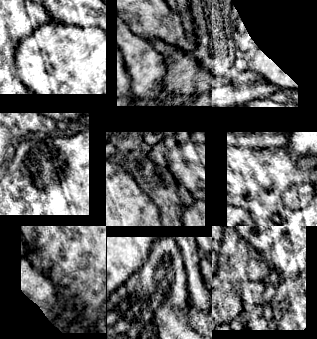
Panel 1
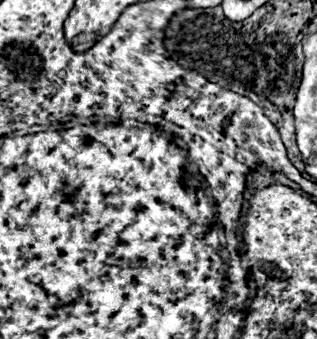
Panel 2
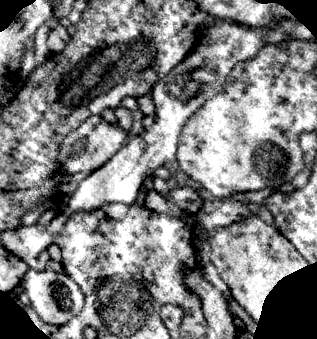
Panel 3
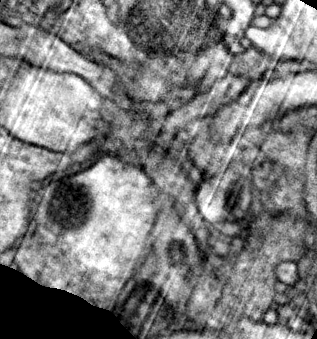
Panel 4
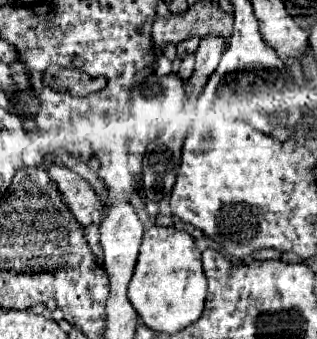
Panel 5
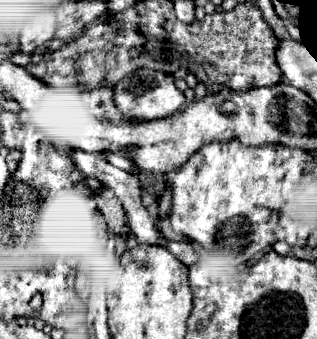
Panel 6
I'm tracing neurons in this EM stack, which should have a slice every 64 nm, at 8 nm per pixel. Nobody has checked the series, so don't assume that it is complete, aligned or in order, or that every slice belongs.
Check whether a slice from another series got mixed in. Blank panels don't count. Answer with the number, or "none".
2

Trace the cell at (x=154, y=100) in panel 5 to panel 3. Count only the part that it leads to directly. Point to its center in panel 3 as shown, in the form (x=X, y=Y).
(x=95, y=141)

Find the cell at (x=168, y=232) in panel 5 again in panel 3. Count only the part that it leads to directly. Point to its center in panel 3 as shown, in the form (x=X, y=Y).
(x=268, y=277)

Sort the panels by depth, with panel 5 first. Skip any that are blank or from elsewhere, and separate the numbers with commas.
5, 1, 4, 6, 3

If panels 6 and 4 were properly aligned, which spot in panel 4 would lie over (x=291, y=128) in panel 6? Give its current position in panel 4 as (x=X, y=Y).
(x=128, y=303)

